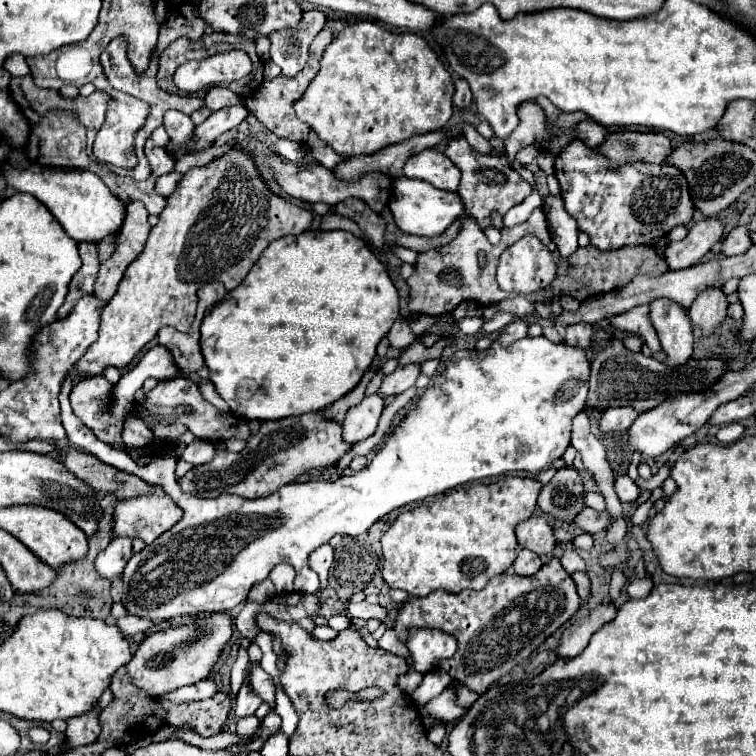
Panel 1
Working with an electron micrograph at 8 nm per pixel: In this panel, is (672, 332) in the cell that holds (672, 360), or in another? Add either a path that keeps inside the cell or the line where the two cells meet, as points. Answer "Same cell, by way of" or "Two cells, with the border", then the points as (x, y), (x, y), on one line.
Same cell, by way of (669, 349)

